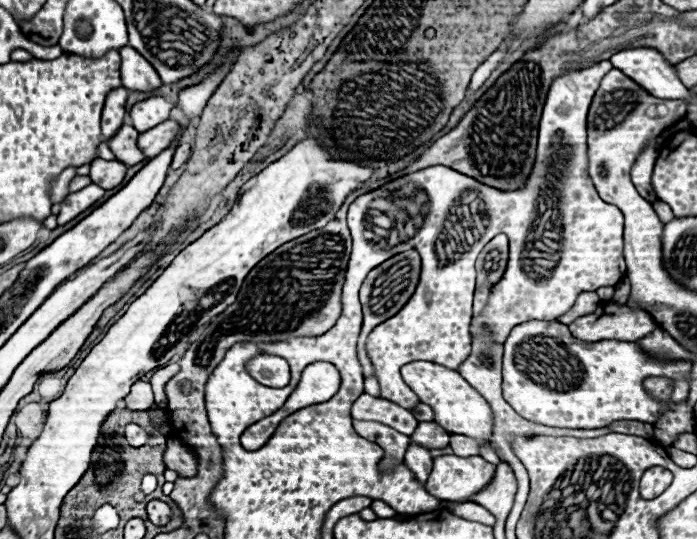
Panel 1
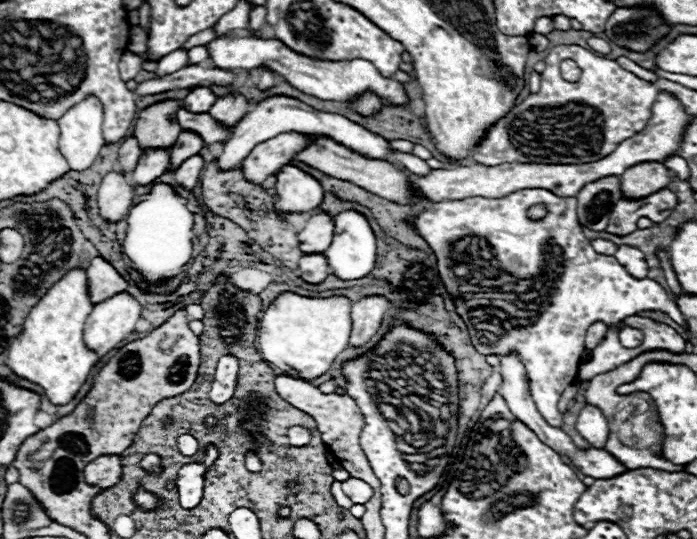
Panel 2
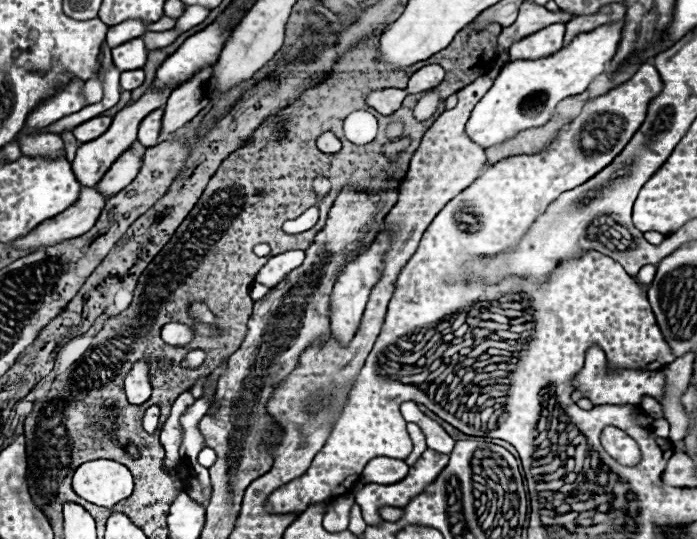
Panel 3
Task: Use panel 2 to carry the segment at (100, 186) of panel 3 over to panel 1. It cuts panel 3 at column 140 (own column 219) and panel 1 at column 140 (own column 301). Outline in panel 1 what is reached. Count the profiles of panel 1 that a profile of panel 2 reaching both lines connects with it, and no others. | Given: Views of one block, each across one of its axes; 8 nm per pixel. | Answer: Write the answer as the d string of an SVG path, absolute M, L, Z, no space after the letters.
M150 96L132 106L132 110L130 110L132 126L138 132L146 132L146 130L158 126L160 122L168 120L170 110L172 110L172 102L168 102L162 96Z

